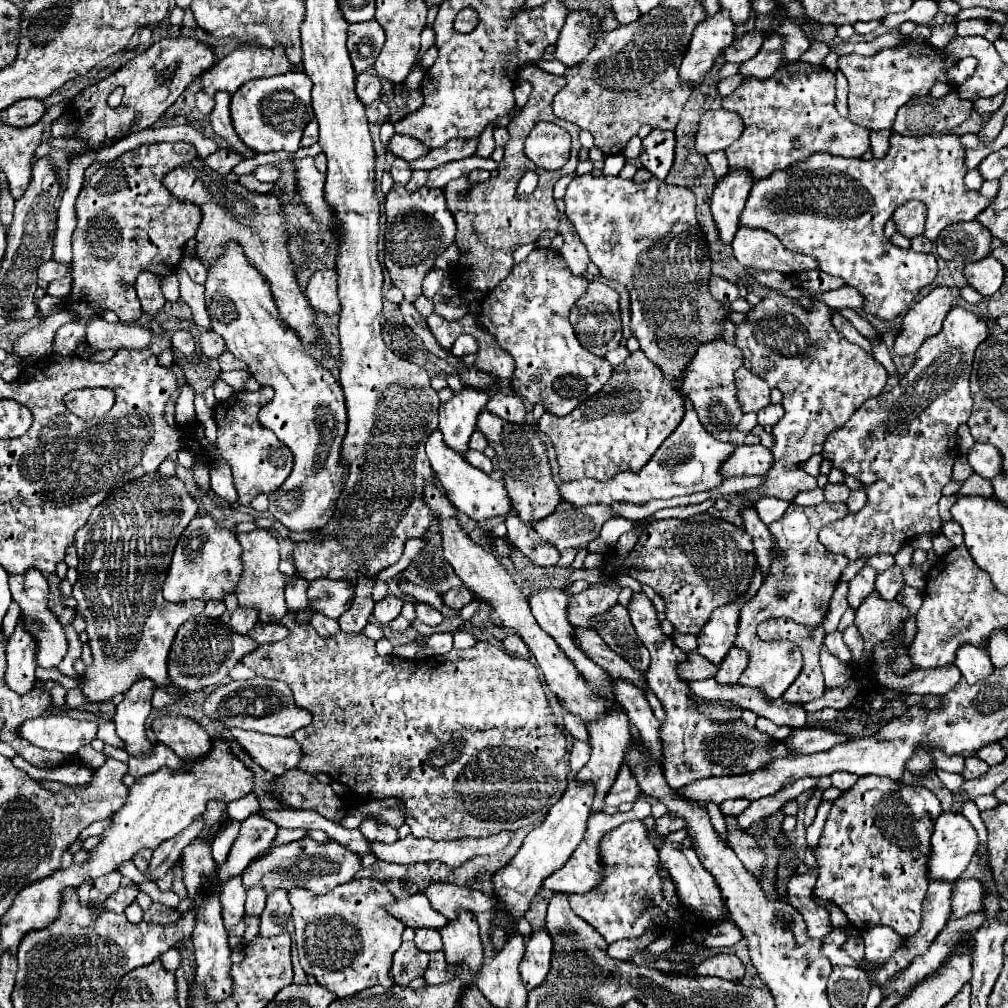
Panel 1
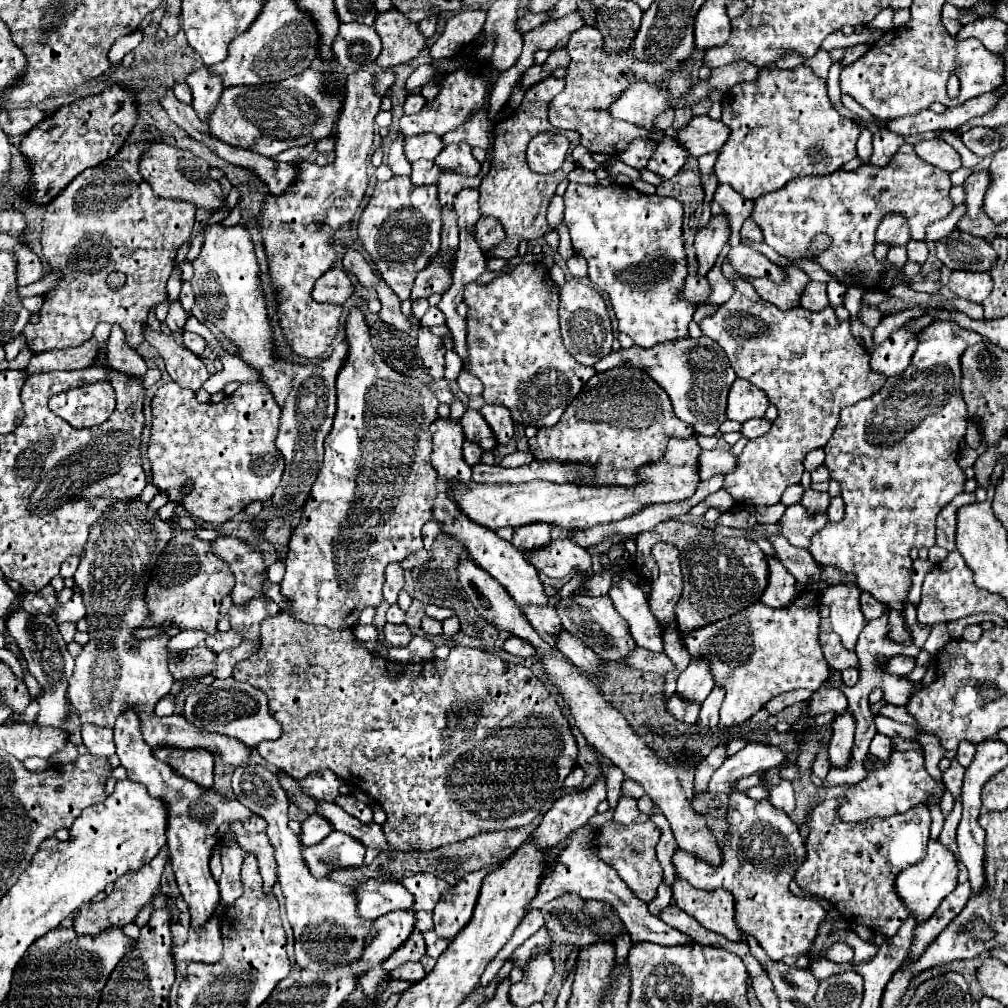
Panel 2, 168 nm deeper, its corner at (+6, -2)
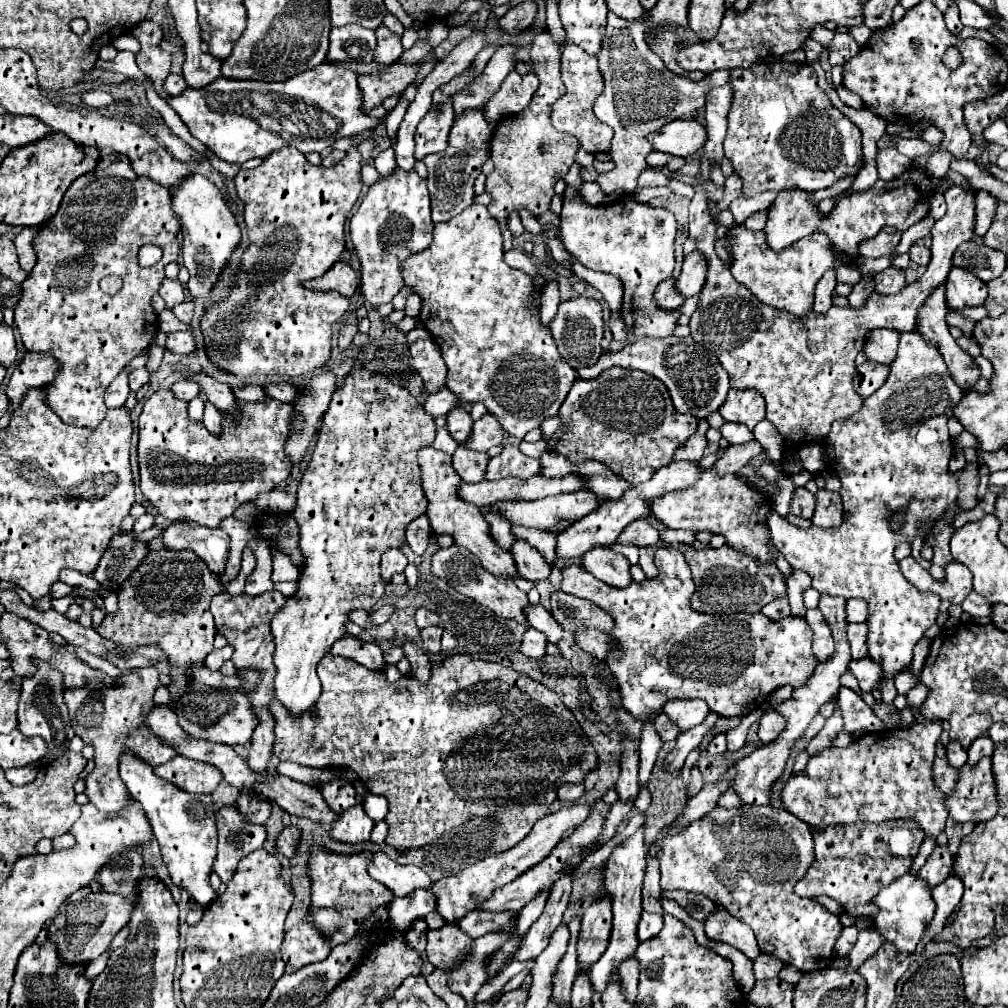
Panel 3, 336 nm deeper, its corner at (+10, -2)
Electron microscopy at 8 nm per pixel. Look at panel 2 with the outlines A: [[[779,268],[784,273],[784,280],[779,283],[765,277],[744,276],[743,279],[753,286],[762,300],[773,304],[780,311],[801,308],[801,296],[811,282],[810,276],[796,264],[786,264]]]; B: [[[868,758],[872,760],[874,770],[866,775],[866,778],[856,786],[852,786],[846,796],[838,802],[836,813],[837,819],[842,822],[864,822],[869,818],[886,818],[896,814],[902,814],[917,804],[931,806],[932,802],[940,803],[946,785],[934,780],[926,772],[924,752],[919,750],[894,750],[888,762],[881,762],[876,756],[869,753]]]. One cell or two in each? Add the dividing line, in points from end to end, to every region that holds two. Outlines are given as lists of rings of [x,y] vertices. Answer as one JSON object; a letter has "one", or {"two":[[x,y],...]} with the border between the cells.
{"A":"one","B":"one"}

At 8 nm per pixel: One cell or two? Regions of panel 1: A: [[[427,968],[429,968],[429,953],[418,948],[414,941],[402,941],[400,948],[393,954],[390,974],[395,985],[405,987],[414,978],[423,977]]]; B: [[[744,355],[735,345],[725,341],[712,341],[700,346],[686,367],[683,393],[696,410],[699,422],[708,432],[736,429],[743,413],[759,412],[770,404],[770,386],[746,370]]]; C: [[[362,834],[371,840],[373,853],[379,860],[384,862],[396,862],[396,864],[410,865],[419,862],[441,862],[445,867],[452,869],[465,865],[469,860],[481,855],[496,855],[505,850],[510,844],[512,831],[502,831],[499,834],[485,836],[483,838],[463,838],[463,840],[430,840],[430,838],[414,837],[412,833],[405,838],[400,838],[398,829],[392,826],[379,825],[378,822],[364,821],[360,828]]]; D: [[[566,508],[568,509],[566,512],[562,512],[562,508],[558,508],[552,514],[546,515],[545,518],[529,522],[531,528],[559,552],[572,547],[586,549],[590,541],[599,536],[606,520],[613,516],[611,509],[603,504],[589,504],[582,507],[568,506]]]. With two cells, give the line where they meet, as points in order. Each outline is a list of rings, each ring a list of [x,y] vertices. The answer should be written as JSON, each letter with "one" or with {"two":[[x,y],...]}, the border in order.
{"A":"one","B":{"two":[[742,365],[733,375],[737,390],[736,395],[743,412]]},"C":{"two":[[400,838],[392,843],[382,841],[371,842]]},"D":"one"}

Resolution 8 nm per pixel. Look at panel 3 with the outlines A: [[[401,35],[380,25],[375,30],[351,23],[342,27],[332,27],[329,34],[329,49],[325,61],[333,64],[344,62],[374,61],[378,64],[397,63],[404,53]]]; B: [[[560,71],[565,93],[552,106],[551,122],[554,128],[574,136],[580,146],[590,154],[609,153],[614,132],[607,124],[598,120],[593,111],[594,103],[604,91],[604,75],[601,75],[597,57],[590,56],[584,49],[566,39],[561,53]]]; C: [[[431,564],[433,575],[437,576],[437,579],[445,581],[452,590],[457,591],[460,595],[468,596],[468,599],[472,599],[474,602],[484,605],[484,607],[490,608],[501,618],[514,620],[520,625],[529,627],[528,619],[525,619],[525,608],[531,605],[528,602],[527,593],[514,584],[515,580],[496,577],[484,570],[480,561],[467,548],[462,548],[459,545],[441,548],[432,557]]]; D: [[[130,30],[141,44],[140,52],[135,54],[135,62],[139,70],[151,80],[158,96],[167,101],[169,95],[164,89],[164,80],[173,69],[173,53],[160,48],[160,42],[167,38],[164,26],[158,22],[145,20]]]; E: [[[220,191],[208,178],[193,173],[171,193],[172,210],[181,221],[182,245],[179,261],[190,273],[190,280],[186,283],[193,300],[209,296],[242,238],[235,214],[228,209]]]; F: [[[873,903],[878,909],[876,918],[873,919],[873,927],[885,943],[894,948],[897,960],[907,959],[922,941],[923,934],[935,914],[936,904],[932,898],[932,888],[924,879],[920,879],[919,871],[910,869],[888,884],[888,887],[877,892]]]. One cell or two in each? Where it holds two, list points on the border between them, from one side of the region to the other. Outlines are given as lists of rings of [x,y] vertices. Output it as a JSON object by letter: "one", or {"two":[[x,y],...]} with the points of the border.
{"A":{"two":[[375,30],[376,44],[372,55],[373,60]]},"B":"one","C":"one","D":"one","E":"one","F":"one"}

